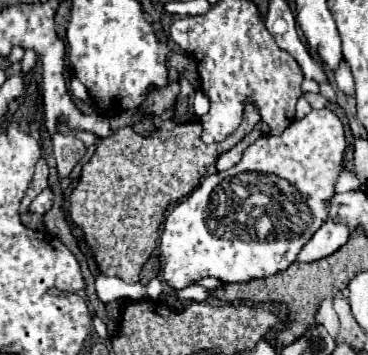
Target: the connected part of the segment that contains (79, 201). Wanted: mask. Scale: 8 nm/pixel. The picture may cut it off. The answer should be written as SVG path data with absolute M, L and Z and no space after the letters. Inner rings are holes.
M246 103L244 117L240 127L226 137L224 143L206 145L200 139L202 125L198 121L174 124L165 120L160 127L166 127L164 137L154 134L143 136L132 131L132 127L118 129L112 137L100 139L94 133L70 129L62 119L56 125L56 131L62 135L72 135L84 145L94 145L98 141L96 153L82 167L80 181L70 195L70 219L84 231L84 237L94 253L94 259L104 275L120 277L126 283L136 283L140 277L142 265L150 259L156 241L158 227L164 221L166 209L192 193L198 187L208 165L212 165L224 151L232 149L244 135L248 135L254 125L260 121L258 109L254 103Z

